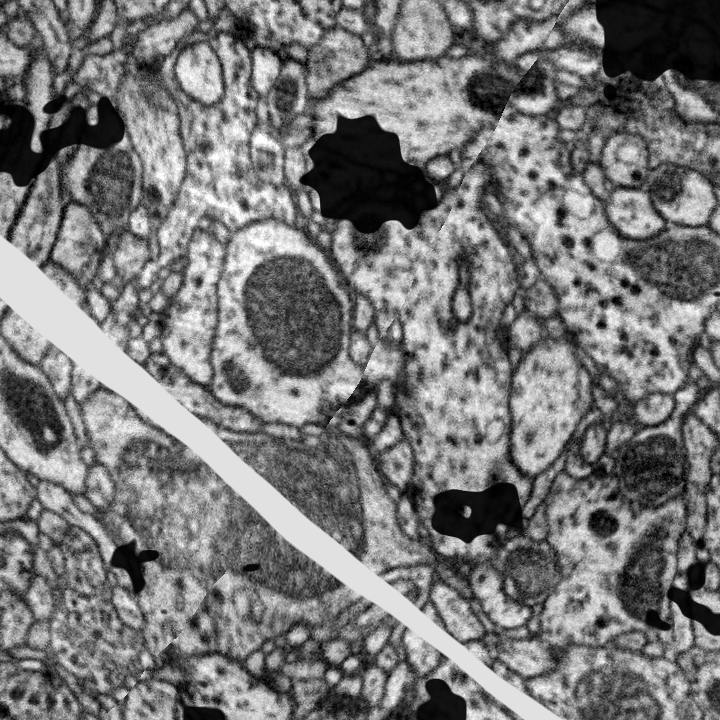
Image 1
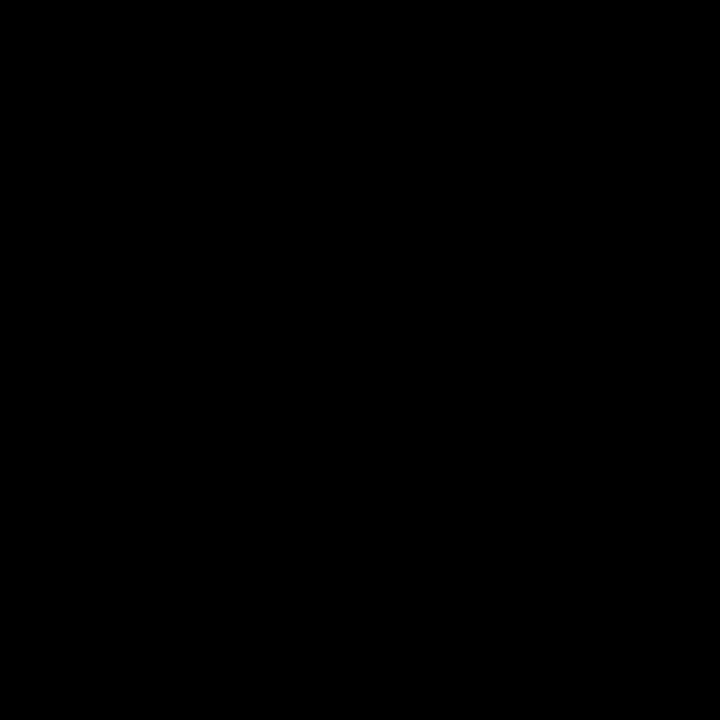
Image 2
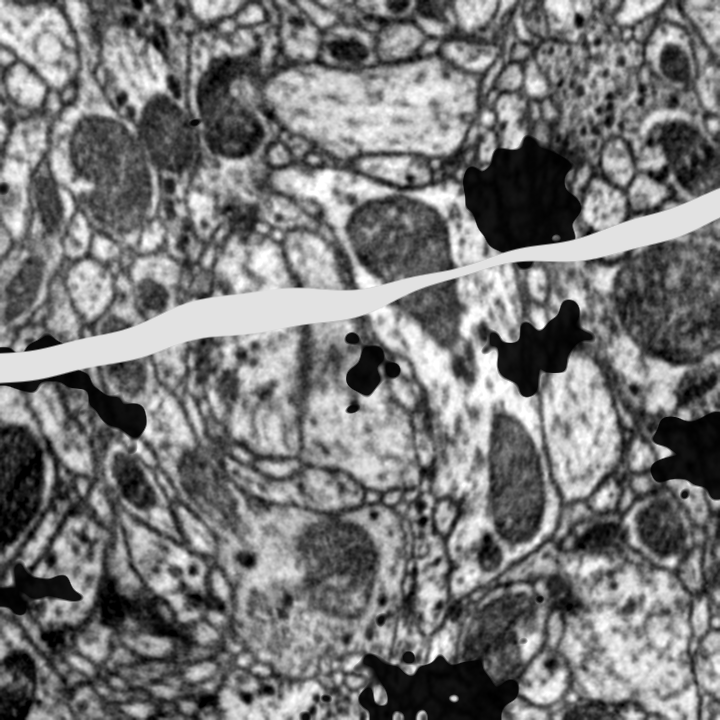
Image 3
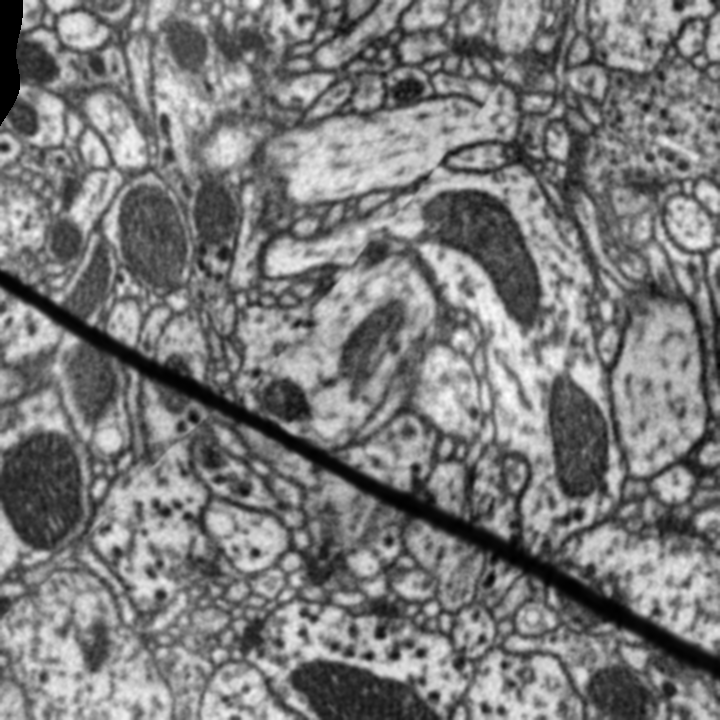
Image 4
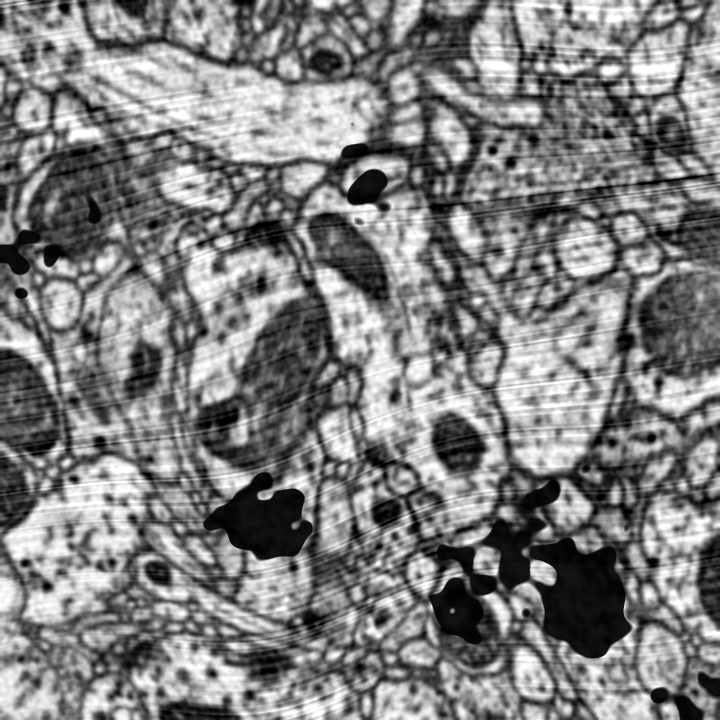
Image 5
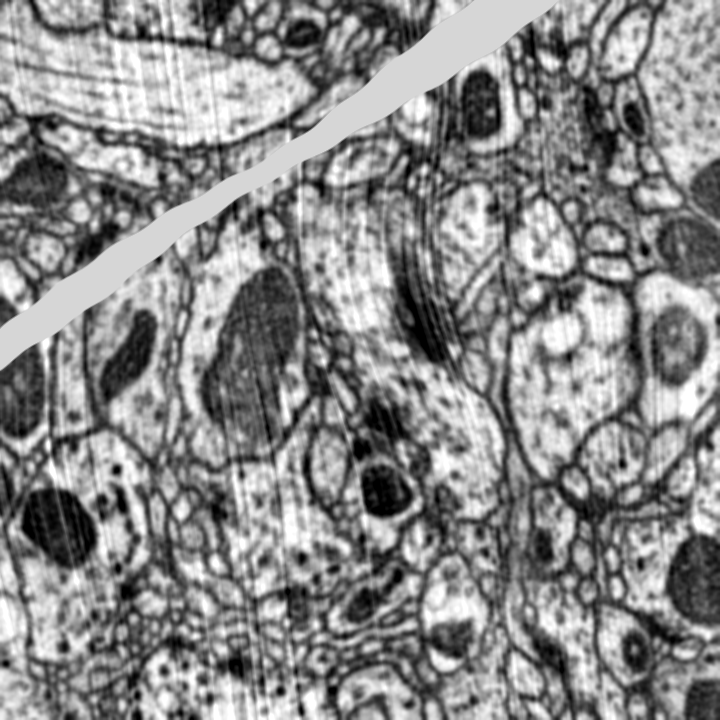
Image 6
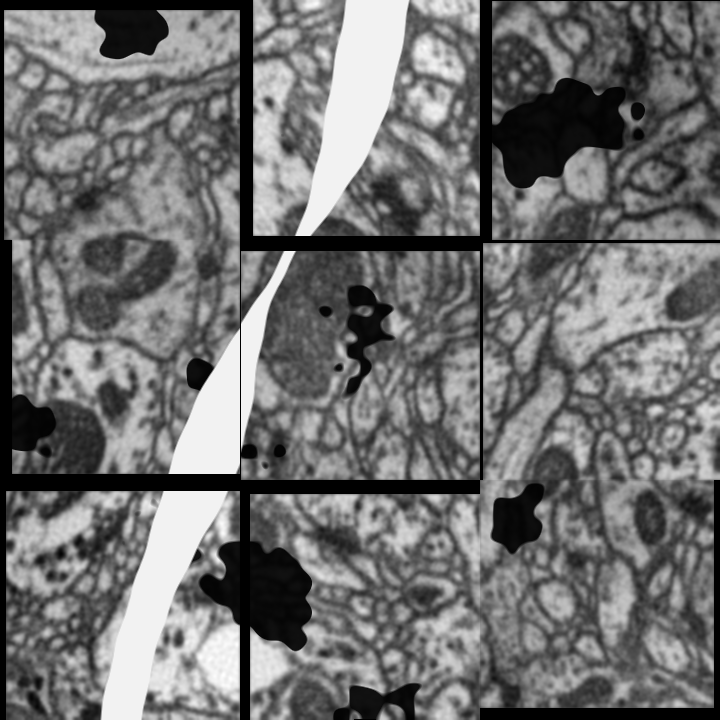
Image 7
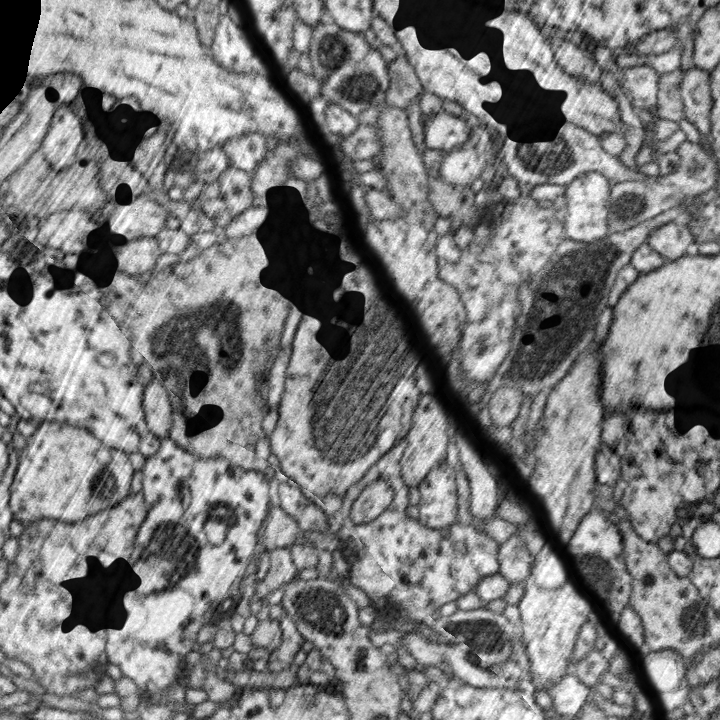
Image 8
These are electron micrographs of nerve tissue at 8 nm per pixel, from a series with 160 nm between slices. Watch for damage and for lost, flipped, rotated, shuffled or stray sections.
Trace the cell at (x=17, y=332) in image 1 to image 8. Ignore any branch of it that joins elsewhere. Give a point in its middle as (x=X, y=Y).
(x=136, y=257)

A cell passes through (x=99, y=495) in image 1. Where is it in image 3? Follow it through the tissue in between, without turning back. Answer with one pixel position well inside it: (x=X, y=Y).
(x=199, y=540)

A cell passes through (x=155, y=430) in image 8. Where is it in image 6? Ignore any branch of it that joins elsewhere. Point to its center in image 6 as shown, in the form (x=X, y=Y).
(x=72, y=415)

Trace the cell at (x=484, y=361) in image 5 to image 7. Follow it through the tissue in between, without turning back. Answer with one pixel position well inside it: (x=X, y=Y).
(x=510, y=328)

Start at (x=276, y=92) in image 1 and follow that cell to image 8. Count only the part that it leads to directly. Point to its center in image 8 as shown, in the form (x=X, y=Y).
(x=352, y=76)

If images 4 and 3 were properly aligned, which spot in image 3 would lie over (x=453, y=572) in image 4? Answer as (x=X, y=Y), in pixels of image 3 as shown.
(x=370, y=645)

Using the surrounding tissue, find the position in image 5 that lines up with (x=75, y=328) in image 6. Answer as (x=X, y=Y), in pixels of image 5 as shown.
(x=74, y=352)

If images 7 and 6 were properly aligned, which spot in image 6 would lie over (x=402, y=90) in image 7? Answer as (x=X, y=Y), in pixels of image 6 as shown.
(x=354, y=140)

